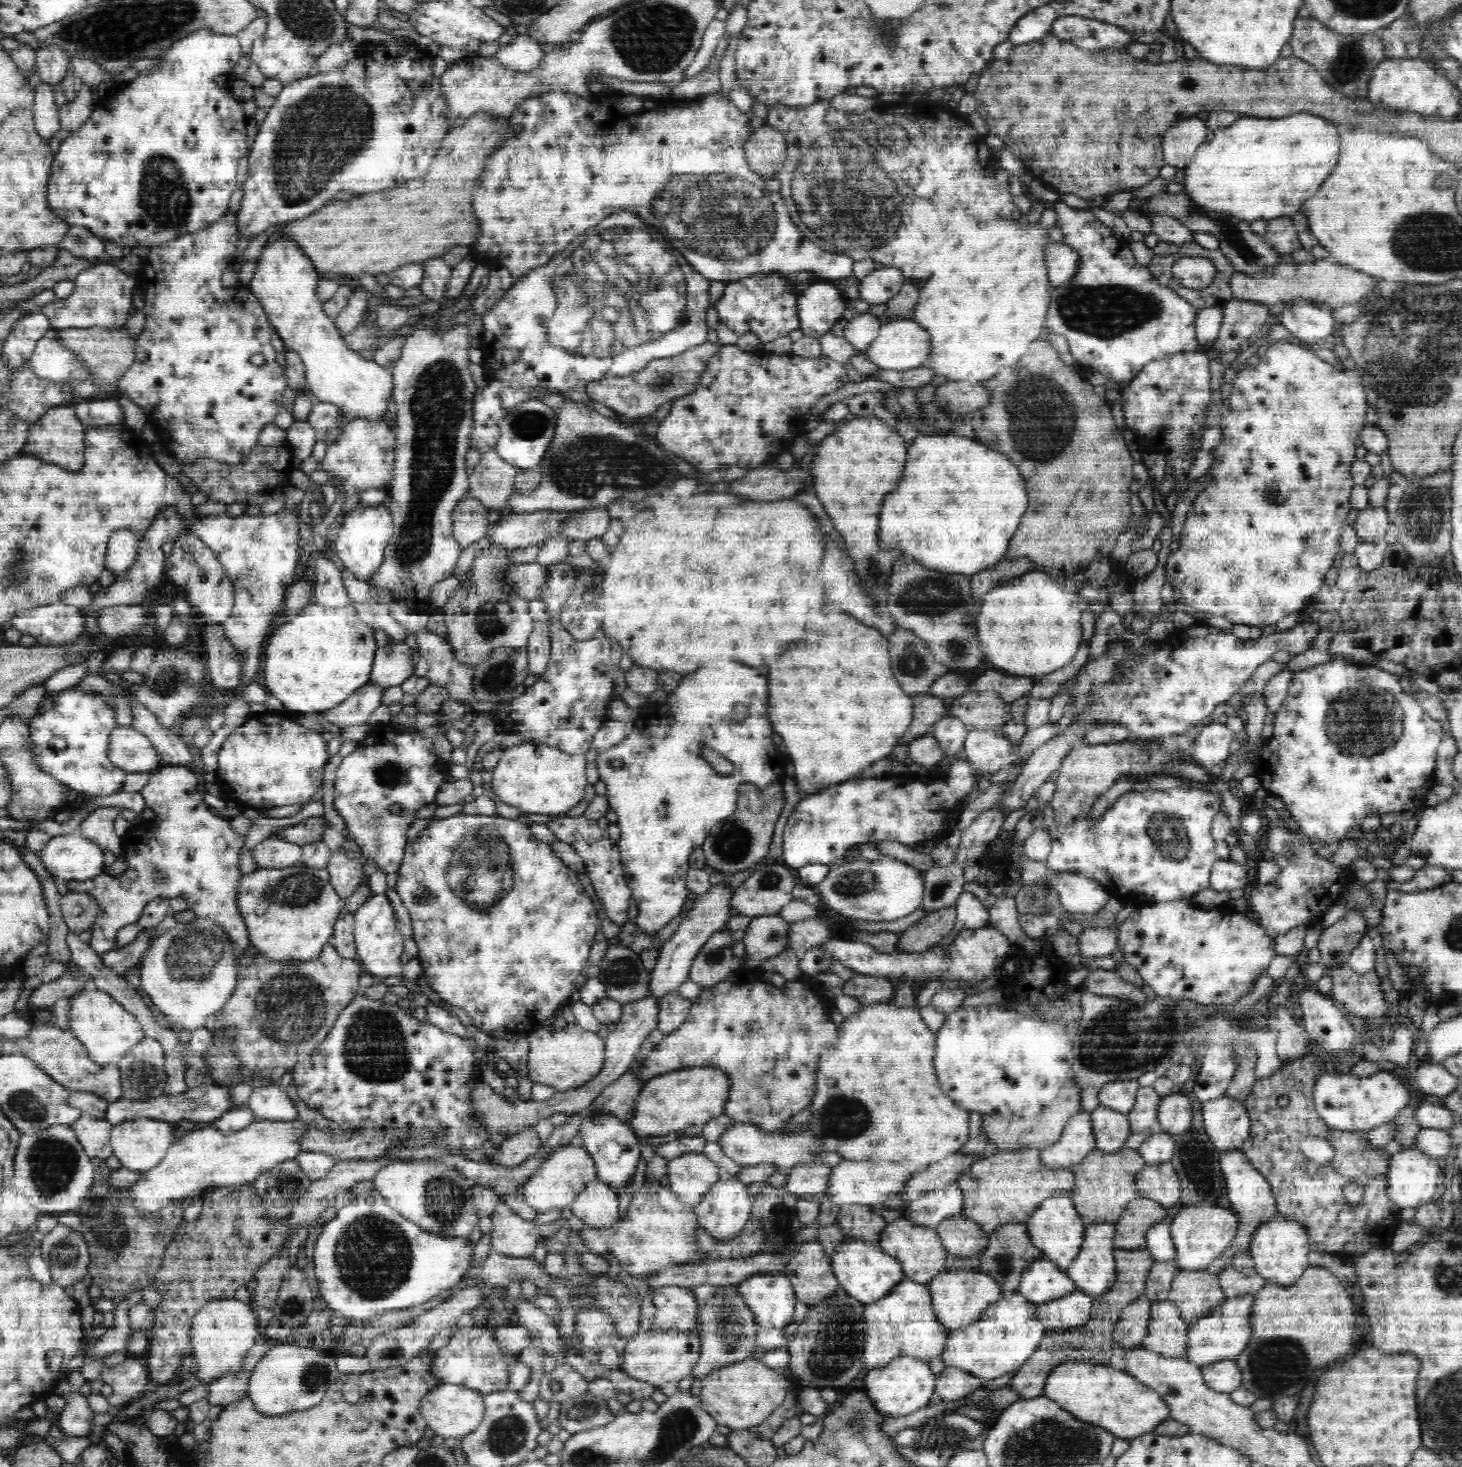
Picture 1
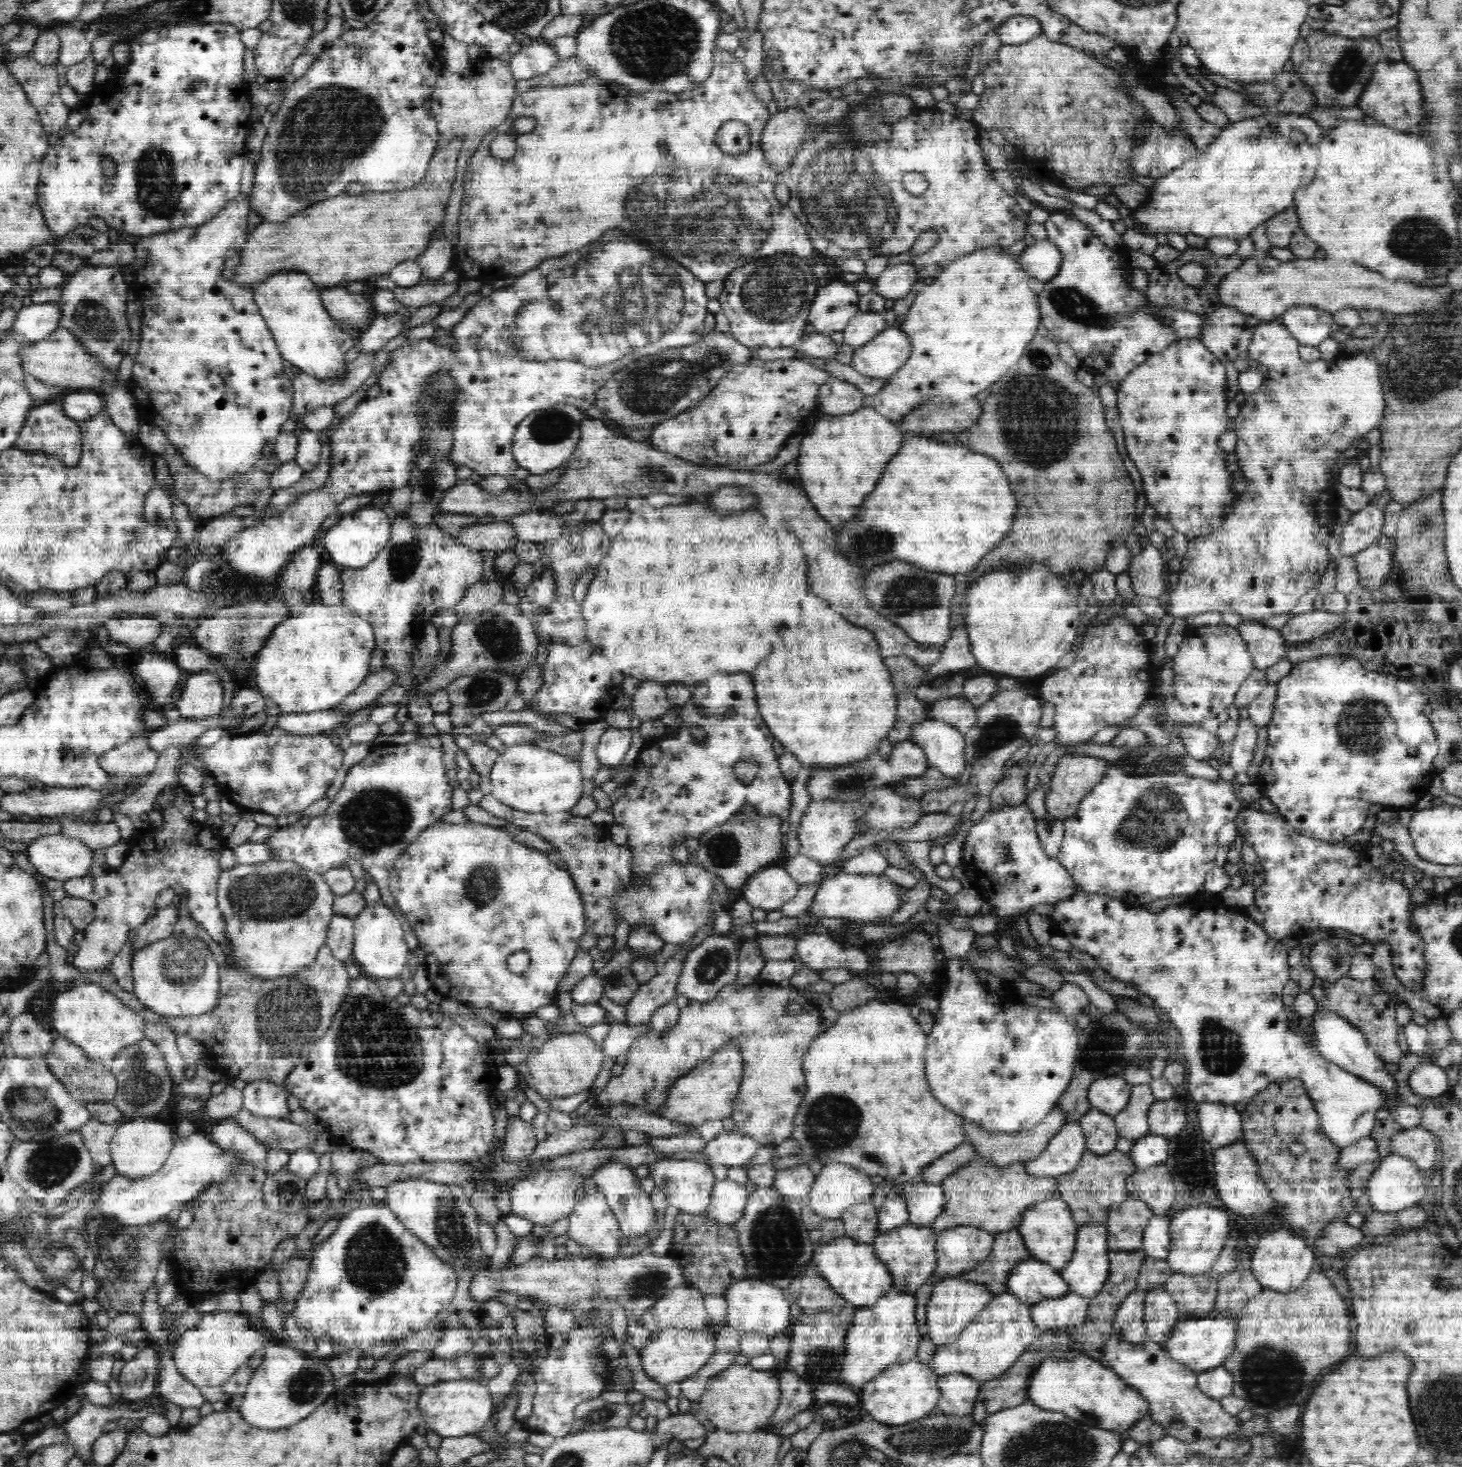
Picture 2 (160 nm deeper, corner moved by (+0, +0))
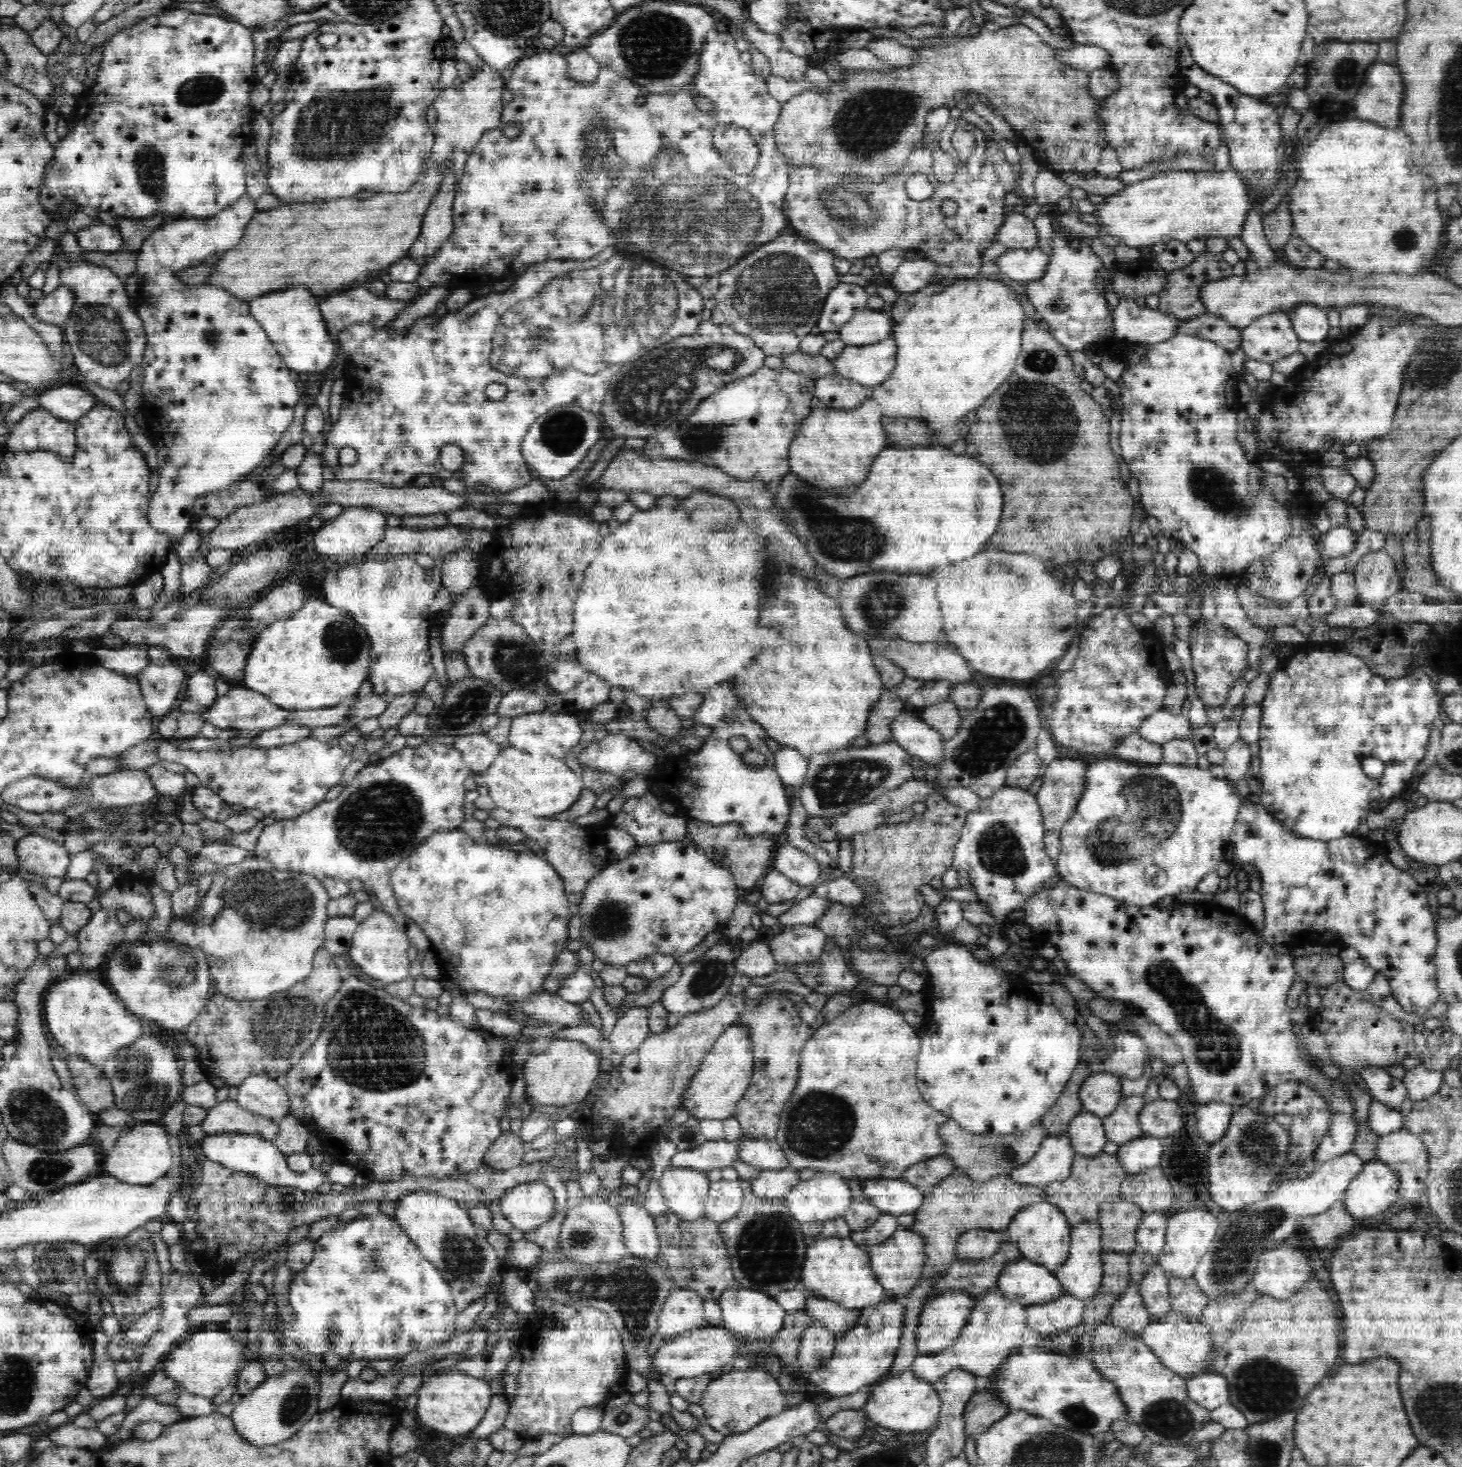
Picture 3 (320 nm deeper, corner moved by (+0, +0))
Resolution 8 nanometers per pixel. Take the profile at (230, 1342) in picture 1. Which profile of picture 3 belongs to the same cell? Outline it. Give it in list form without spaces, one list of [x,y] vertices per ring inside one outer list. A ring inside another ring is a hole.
[[[202,1330],[192,1334],[186,1342],[182,1342],[176,1350],[170,1352],[166,1362],[159,1369],[163,1370],[172,1380],[179,1384],[181,1393],[194,1394],[213,1399],[228,1384],[234,1374],[238,1373],[238,1364],[244,1362],[244,1344],[234,1342],[224,1330]]]

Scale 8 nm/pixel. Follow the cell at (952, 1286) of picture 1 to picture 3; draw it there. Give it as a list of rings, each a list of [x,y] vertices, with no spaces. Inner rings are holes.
[[[948,1288],[938,1292],[923,1306],[918,1328],[916,1331],[916,1344],[920,1355],[934,1355],[942,1353],[954,1344],[956,1338],[970,1319],[972,1307],[975,1306],[975,1297],[966,1291]]]

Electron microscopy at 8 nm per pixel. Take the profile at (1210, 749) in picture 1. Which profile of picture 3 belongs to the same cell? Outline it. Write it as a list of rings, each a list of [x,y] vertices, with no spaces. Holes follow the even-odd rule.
[[[1160,708],[1154,714],[1150,714],[1142,724],[1140,724],[1140,737],[1146,741],[1164,745],[1176,738],[1193,740],[1192,727],[1190,727],[1188,716],[1174,715],[1170,711]]]

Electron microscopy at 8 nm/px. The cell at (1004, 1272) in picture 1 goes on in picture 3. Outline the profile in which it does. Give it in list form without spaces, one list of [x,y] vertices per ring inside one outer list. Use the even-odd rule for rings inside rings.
[[[1006,1241],[994,1256],[987,1259],[958,1259],[932,1287],[930,1301],[938,1292],[948,1288],[977,1295],[982,1291],[996,1290],[997,1280],[1007,1264],[1022,1258],[1021,1252],[1011,1241]]]

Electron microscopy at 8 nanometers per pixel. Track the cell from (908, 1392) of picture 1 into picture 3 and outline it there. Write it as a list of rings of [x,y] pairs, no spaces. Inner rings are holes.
[[[911,1369],[888,1376],[872,1388],[872,1396],[868,1398],[862,1410],[871,1425],[879,1425],[899,1432],[925,1434],[936,1427],[940,1416],[940,1395],[926,1380],[920,1380]]]

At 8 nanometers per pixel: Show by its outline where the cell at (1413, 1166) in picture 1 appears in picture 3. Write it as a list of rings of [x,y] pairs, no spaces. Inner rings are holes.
[[[1370,1160],[1348,1185],[1343,1205],[1354,1219],[1368,1219],[1383,1213],[1398,1198],[1398,1172],[1390,1164]]]

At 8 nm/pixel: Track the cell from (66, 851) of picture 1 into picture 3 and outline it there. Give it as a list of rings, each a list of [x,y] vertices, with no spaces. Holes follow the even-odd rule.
[[[31,834],[17,840],[18,866],[30,870],[39,878],[64,879],[68,870],[70,854],[51,839]]]

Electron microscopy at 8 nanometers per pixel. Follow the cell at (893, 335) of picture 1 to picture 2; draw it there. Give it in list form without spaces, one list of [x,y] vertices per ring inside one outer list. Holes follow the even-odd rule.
[[[887,326],[863,347],[855,349],[849,364],[862,376],[891,377],[911,356],[910,337],[903,329]]]

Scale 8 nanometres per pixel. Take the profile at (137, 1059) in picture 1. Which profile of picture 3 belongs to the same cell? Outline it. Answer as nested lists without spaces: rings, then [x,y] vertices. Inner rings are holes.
[[[142,1034],[132,1044],[111,1054],[102,1064],[115,1097],[115,1108],[124,1110],[132,1119],[155,1123],[179,1102],[185,1093],[178,1066],[178,1050],[167,1046],[154,1035]]]

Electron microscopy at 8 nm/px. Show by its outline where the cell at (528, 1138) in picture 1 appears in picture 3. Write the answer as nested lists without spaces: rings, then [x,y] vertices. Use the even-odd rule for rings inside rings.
[[[505,1125],[502,1135],[484,1156],[483,1164],[491,1166],[494,1170],[510,1170],[523,1162],[528,1149],[529,1146],[520,1136],[514,1135]]]

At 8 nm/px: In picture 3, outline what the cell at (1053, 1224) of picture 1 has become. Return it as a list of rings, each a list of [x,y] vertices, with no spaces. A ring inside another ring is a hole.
[[[1044,1200],[1020,1209],[1006,1232],[1008,1232],[1009,1240],[1021,1252],[1022,1258],[1055,1271],[1068,1258],[1072,1229],[1074,1226],[1068,1223],[1062,1210]]]

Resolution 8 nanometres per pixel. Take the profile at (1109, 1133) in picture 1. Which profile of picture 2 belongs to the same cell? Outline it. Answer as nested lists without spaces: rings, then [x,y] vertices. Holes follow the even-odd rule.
[[[1091,1109],[1079,1119],[1078,1123],[1083,1128],[1087,1151],[1098,1155],[1115,1151],[1117,1140],[1120,1138],[1115,1125],[1115,1117],[1097,1109]]]

